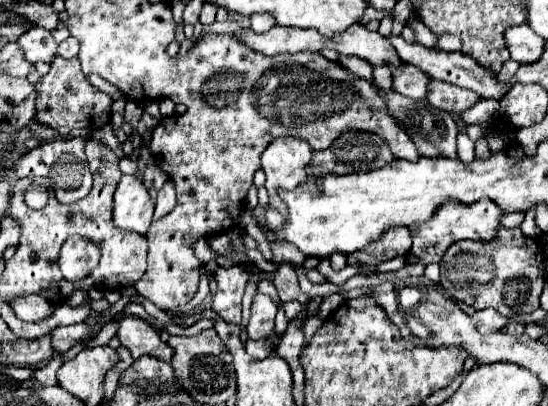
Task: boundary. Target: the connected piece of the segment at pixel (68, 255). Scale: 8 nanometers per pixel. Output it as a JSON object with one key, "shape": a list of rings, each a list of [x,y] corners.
{"shape":[[[69,237],[59,253],[59,267],[67,281],[79,281],[91,269],[95,269],[99,261],[99,249],[85,237]]]}

